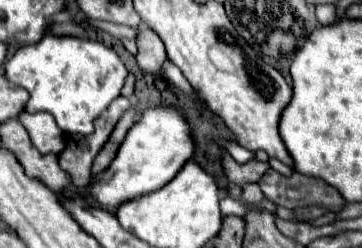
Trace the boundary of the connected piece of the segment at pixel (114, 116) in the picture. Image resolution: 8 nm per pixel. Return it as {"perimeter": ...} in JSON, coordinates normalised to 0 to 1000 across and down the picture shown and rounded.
{"perimeter":[[[326,387],[326,403],[315,403],[304,419],[304,435],[293,435],[293,452],[282,452],[282,468],[265,484],[265,500],[260,500],[265,516],[254,540],[243,540],[243,548],[204,540],[188,565],[188,581],[166,629],[166,669],[193,702],[204,750],[238,758],[249,742],[254,645],[271,621],[271,605],[282,597],[282,581],[298,565],[315,500],[326,492],[326,476],[337,468],[348,427],[359,427],[359,403],[343,387]]]}

